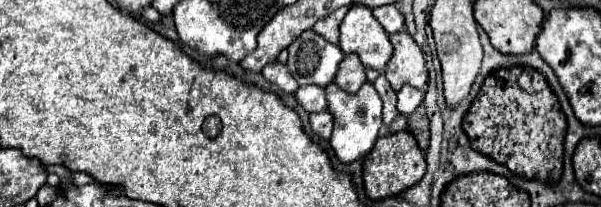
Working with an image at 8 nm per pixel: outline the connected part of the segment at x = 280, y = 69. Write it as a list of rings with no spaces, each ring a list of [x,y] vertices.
[[[271,62],[271,64],[267,64],[263,70],[261,70],[261,74],[263,74],[263,78],[267,80],[267,82],[271,82],[271,84],[275,84],[279,90],[283,90],[283,92],[295,92],[297,88],[299,88],[299,84],[295,82],[295,78],[289,74],[289,70],[287,70],[287,66],[285,64],[279,64],[279,62]]]

